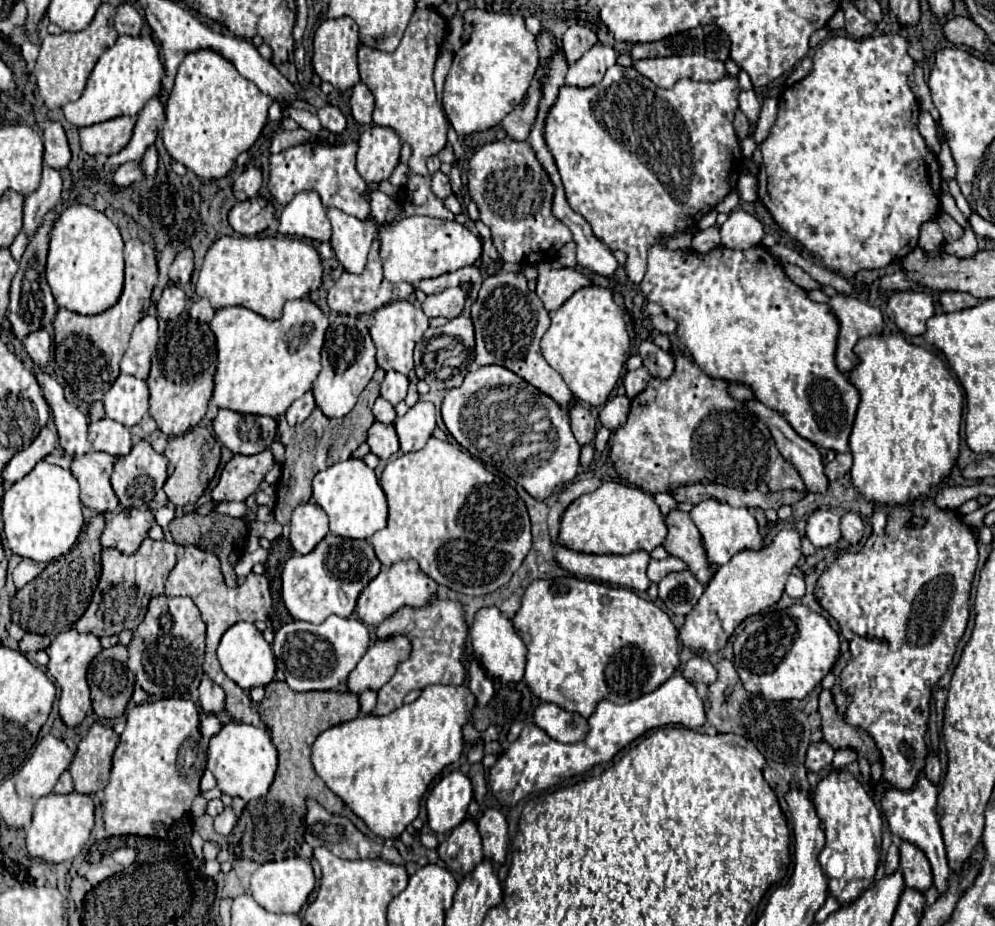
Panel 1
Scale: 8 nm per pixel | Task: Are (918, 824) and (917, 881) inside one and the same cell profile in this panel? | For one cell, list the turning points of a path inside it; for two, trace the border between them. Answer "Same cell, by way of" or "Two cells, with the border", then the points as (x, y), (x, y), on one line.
Two cells, with the border (899, 842), (910, 842), (925, 853), (931, 865), (933, 885)

